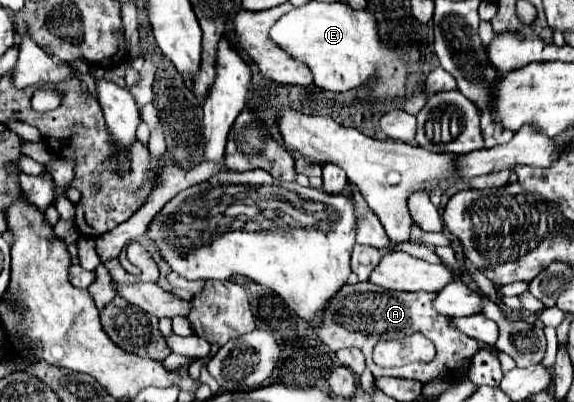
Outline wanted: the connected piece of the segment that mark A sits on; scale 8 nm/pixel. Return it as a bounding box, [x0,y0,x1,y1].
[318,282,480,384]

